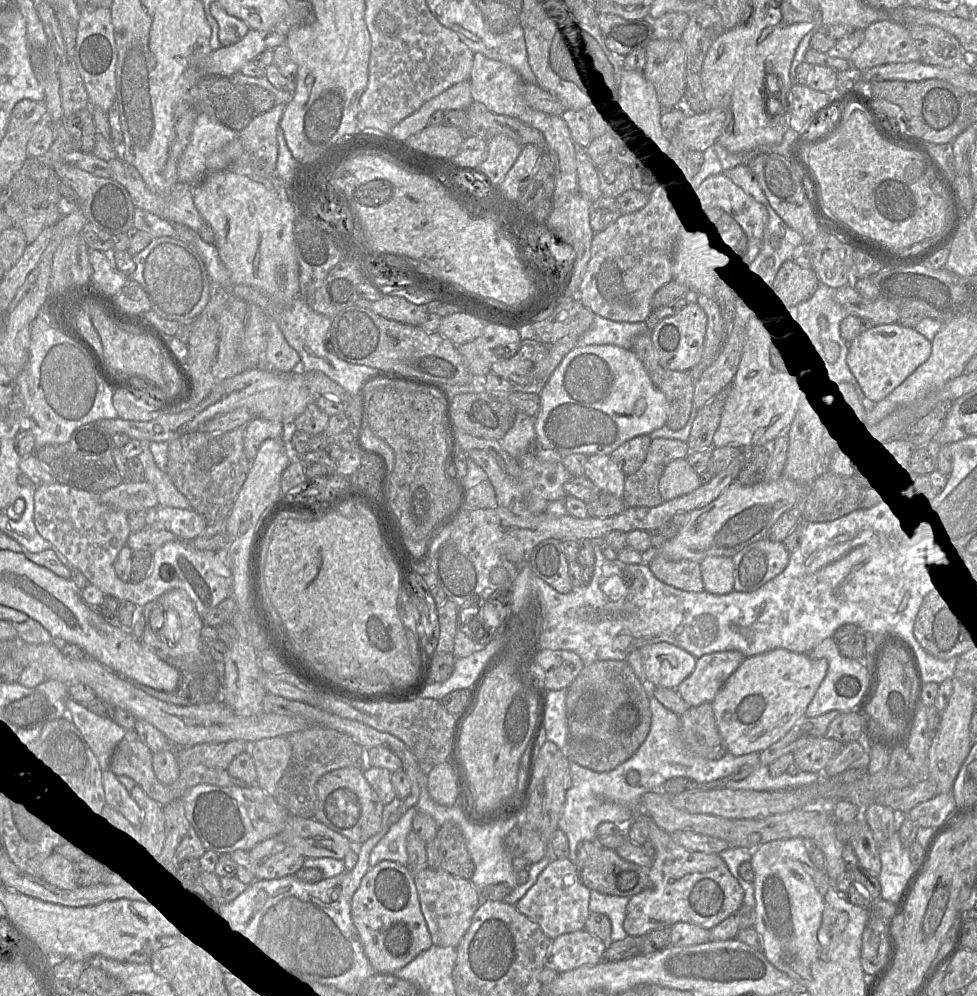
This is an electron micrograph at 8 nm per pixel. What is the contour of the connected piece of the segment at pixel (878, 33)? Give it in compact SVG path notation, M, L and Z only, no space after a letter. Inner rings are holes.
M892 19L865 28L863 41L849 59L851 66L861 72L878 65L915 61L920 61L920 53L908 28Z

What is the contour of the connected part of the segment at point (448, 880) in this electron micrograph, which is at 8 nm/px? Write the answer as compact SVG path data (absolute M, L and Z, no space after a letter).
M427 867L414 871L413 877L433 944L457 947L469 929L475 911L482 903L480 893L470 879L455 877L443 869L433 870Z

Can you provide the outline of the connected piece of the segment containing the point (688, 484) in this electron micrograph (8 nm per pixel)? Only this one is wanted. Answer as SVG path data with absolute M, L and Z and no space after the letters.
M686 458L671 461L659 480L659 491L664 501L674 499L695 490L701 483L699 474L690 466Z

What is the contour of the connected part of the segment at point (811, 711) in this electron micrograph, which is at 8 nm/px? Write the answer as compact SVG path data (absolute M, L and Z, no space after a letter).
M832 637L824 639L807 654L811 659L827 659L828 670L809 703L805 715L807 717L816 717L833 710L855 712L870 687L866 664L862 660L854 660L842 656L837 643Z

